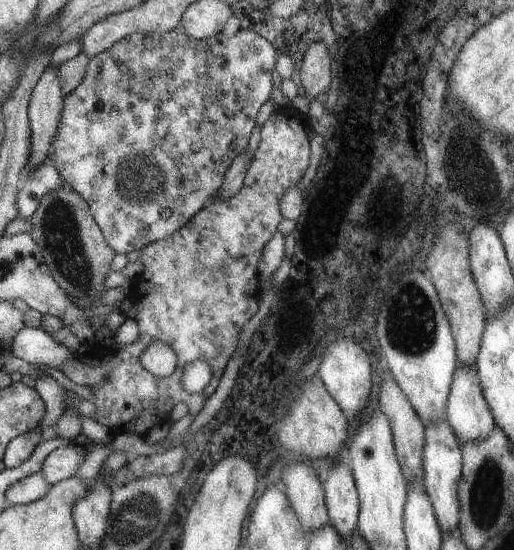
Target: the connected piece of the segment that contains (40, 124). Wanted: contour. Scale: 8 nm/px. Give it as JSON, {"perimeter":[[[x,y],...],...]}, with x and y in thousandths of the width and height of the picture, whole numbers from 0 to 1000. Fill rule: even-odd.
{"perimeter":[[[93,120],[66,156],[53,198],[58,222],[58,287],[51,307],[70,309],[97,284],[97,258],[109,247],[125,196],[115,124]]]}

